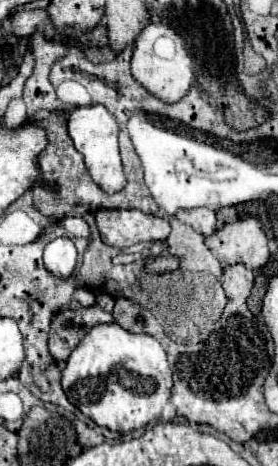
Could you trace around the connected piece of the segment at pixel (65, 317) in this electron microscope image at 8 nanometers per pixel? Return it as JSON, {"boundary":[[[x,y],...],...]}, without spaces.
{"boundary":[[[72,301],[66,309],[58,311],[52,317],[50,335],[48,335],[48,349],[50,355],[60,363],[70,357],[78,341],[96,325],[112,323],[112,315],[102,311],[98,305],[84,307],[78,301]]]}

